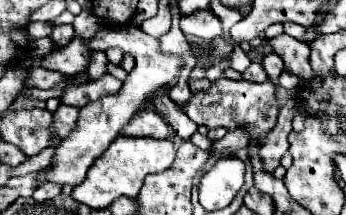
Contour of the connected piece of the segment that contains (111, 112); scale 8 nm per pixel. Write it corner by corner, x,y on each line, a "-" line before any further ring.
122,27
116,31
108,31
108,29
100,29
98,35
94,35
92,41
88,41
88,47
92,51
106,51
110,47
120,47
122,51
128,51
134,55
136,59
136,67
132,69
132,73
128,75
128,79
124,81
120,93
116,95
106,95
94,103
88,103
86,107
80,109
78,115
78,125
72,129
72,133
60,141
60,145
54,151
54,157
50,161
50,167
46,173
38,175
38,183
58,183
58,185
78,185
82,183
82,179
86,177
88,167
94,163
94,159
98,159
98,155
102,155
102,151
106,151
106,147
118,137
118,131
134,117
134,113
138,111
140,105
146,103
148,97
152,97
152,93
156,93
158,89
162,89
164,85
174,85
176,77
180,73
182,61
178,57
166,55
160,49
160,41
146,35
144,31
140,31
138,27

